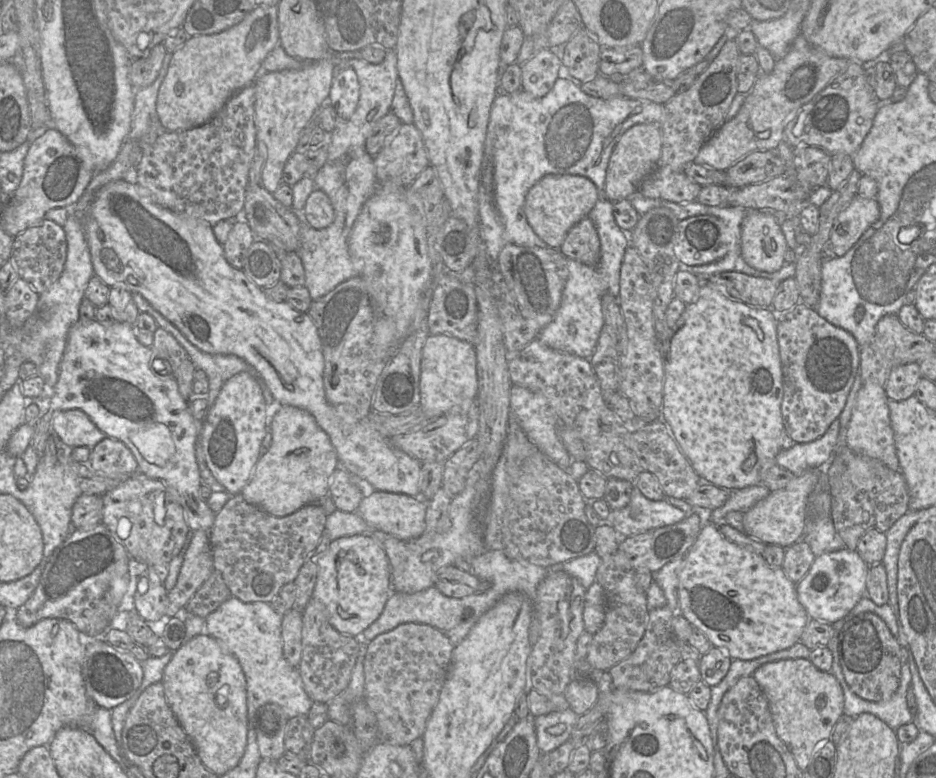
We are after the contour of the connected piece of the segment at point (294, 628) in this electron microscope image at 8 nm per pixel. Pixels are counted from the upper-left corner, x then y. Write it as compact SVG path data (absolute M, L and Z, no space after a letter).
M294 608L282 617L283 654L287 662L298 668L302 656L303 612Z

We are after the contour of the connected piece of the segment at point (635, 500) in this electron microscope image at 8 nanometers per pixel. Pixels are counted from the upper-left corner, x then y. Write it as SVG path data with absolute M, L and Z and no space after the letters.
M635 486L629 503L622 509L611 511L609 523L619 538L672 525L682 521L686 514L665 500L653 501L646 498Z

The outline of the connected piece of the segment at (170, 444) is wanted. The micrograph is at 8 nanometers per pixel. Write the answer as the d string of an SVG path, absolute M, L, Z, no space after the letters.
M96 319L90 321L79 320L79 322L74 324L68 332L66 347L60 362L58 380L53 388L53 395L50 398L48 411L52 411L53 413L55 411L70 409L81 409L84 411L93 423L108 437L122 441L131 450L138 463L138 473L141 473L150 479L159 480L167 486L172 496L181 504L186 523L191 531L198 529L209 531L213 526L215 513L200 497L201 477L195 455L196 440L200 436L202 430L202 421L195 419L192 415L189 401L184 399L179 393L177 380L175 378L161 379L153 374L150 369L151 354L151 347L144 346L137 340L135 336L135 325L131 325L127 322L101 324Z

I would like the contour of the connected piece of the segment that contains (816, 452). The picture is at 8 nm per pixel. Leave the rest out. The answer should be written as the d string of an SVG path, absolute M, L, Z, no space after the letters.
M836 419L820 438L808 443L794 443L789 449L780 450L775 457L775 464L791 471L795 476L808 469L828 467L839 429L840 423Z

